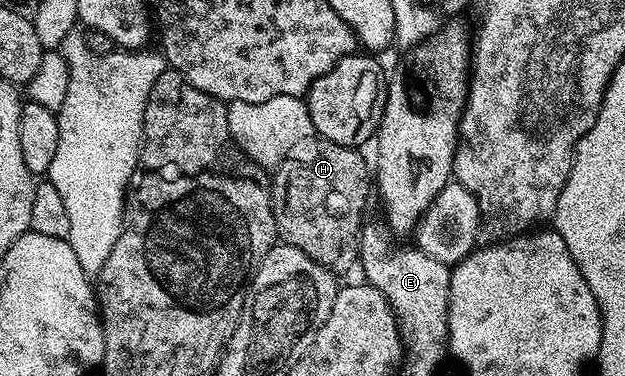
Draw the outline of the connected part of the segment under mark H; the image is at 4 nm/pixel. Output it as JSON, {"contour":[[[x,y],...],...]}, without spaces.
{"contour":[[[306,137],[273,170],[269,182],[270,206],[276,219],[278,237],[285,244],[296,247],[308,255],[316,263],[320,263],[331,273],[342,275],[345,269],[355,268],[359,260],[358,236],[362,234],[364,218],[362,212],[366,209],[366,200],[372,193],[372,169],[366,166],[358,149],[349,149],[340,143],[326,141],[323,137]]]}

